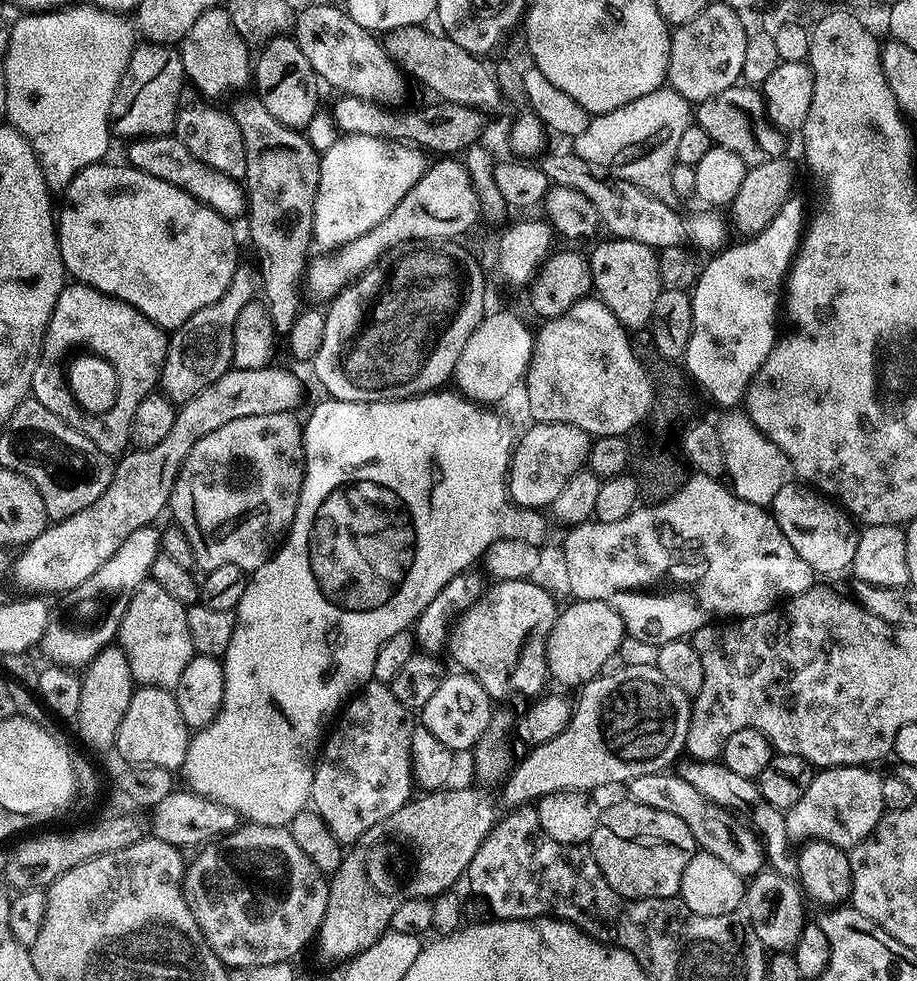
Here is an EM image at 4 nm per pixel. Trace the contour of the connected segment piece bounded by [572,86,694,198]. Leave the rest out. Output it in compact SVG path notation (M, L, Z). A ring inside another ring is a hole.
M670 86L642 94L618 110L593 115L586 130L574 137L572 151L586 162L595 164L609 177L625 180L653 196L664 198L671 193L670 170L677 163L678 142L686 126L693 123L694 108Z

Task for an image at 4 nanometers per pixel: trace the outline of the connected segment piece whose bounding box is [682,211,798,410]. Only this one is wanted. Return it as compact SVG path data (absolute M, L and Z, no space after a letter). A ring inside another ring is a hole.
M780 211L767 229L745 239L742 243L745 244L734 245L733 243L715 253L709 259L712 261L705 268L703 265L699 271L696 283L690 292L694 326L688 348L682 357L683 367L689 377L699 387L701 384L712 395L713 402L721 404L721 409L724 410L735 409L743 401L749 381L776 344L778 297L781 295L782 285L789 275L790 265L798 251L798 229L792 226L790 220L786 219L784 213Z

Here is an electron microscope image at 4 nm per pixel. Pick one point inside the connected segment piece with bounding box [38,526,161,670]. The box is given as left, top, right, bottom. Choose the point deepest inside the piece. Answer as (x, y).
(90, 621)

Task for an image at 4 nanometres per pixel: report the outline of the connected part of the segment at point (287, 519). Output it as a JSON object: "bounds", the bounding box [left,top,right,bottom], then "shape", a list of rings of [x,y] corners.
{"bounds":[170,412,304,574],"shape":[[[279,412],[278,414],[254,414],[253,416],[243,416],[234,418],[210,434],[206,438],[198,440],[190,450],[190,454],[184,459],[184,465],[176,476],[176,481],[172,487],[172,499],[170,501],[171,519],[179,524],[190,542],[190,550],[194,550],[196,568],[201,573],[210,570],[218,570],[218,566],[238,566],[242,571],[249,574],[256,571],[258,566],[267,562],[269,555],[275,553],[278,545],[285,539],[286,533],[292,526],[292,520],[296,516],[296,507],[300,501],[300,488],[304,484],[304,429],[301,421],[295,420],[292,412]]]}

